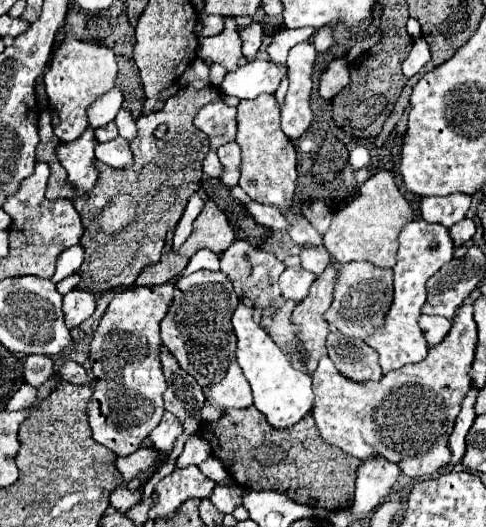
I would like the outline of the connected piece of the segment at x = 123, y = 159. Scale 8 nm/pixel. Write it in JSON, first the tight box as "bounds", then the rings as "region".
{"bounds":[97,137,133,167],"region":[[[117,137],[107,143],[97,143],[97,157],[99,161],[111,167],[127,167],[133,161],[129,151],[129,141],[123,137]]]}

